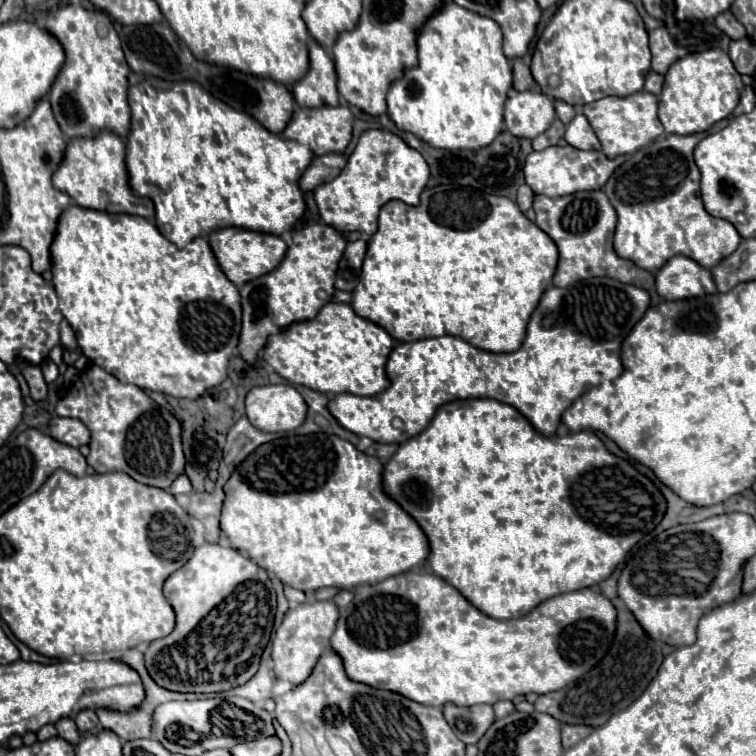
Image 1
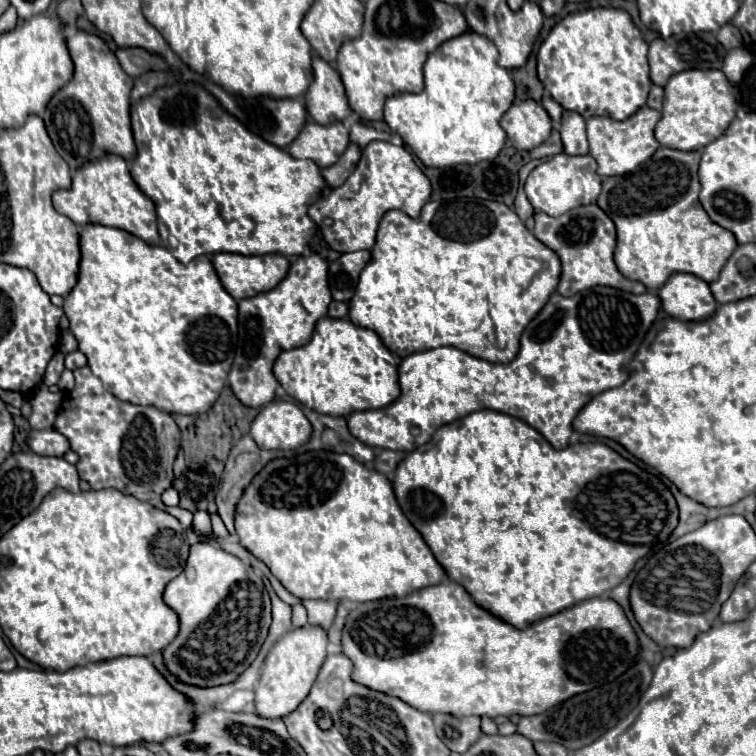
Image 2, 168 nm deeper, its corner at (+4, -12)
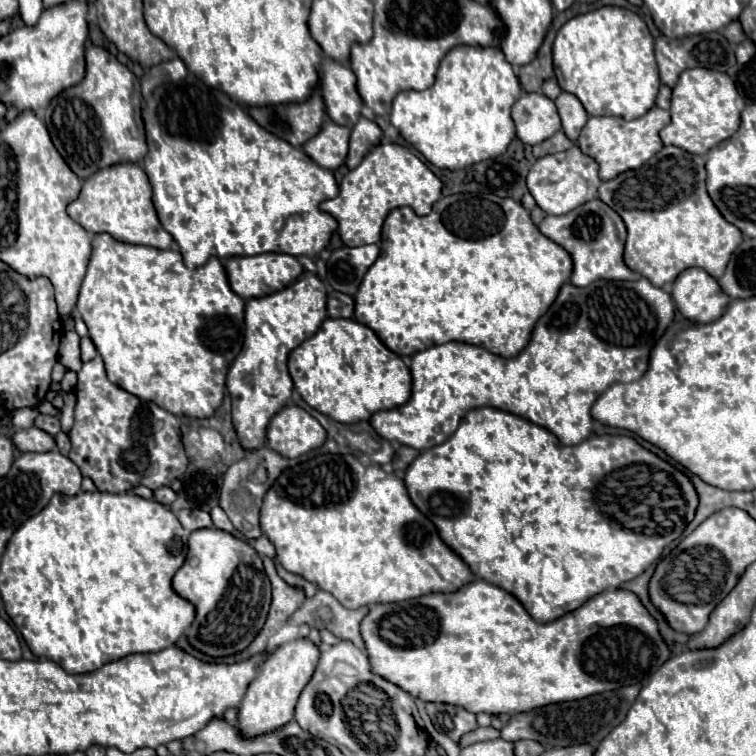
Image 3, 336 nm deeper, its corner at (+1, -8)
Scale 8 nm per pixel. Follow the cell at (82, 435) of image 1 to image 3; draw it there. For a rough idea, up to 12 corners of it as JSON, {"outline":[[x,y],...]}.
{"outline":[[36,426],[18,430],[14,444],[22,452],[50,452],[54,436]]}

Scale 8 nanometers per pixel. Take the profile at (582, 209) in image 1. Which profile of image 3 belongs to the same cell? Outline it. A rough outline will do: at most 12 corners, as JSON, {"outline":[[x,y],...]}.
{"outline":[[598,198],[538,228],[572,256],[570,282],[640,280]]}

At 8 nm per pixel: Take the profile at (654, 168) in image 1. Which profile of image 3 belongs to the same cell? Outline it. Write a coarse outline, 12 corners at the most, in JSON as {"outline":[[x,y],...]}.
{"outline":[[664,146],[600,184],[654,286],[726,270],[742,232],[706,192],[706,158]]}

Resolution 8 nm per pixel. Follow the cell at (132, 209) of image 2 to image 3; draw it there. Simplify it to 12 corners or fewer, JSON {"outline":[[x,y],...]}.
{"outline":[[142,166],[88,176],[68,216],[88,232],[170,248]]}

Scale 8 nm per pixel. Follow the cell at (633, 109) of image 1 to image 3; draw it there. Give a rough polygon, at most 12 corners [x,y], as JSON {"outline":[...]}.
{"outline":[[670,112],[590,116],[578,146],[600,178],[640,168],[662,150]]}

